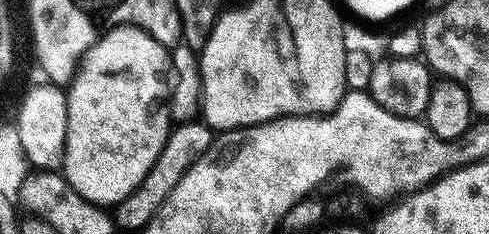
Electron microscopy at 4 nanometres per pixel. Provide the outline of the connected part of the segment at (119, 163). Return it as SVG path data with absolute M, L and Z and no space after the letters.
M116 27L113 31L104 32L84 56L76 78L66 91L68 136L64 142L62 174L79 195L86 197L86 201L99 203L105 209L122 202L134 193L134 189L138 189L154 161L158 161L170 130L169 71L169 48L154 41L154 37L140 27Z

